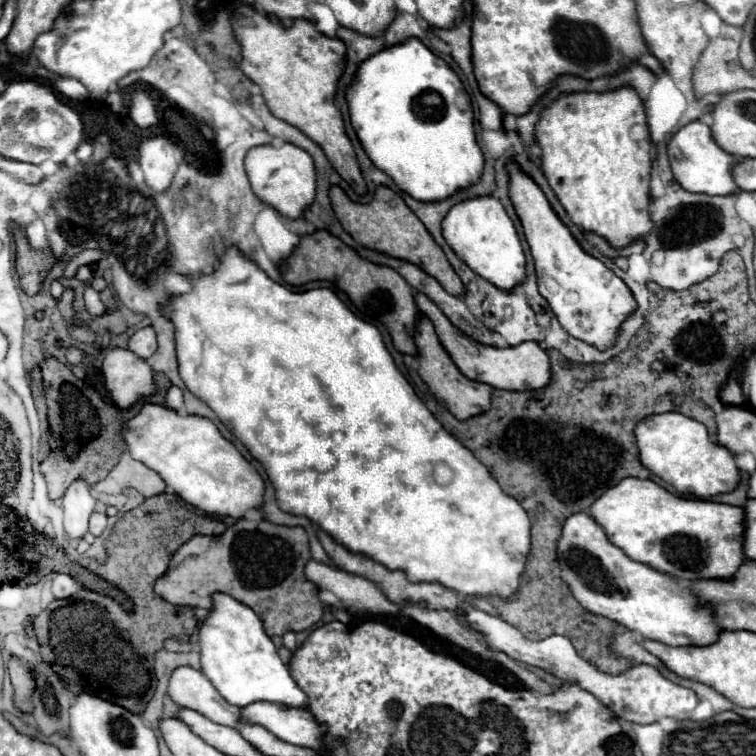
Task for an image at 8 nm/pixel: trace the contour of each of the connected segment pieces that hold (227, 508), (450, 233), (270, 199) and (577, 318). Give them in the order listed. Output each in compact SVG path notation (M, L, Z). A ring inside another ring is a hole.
M143 401L141 411L125 421L123 441L133 459L151 467L181 499L205 513L239 519L263 501L263 479L255 467L205 417L181 415L167 405Z
M483 195L479 199L467 199L451 207L441 223L447 245L463 259L477 275L491 281L499 289L511 289L525 277L525 255L517 235L517 229L505 213L499 199Z
M269 143L269 145L253 147L245 157L245 169L255 195L285 217L291 219L301 217L307 205L311 205L315 199L313 159L301 147L295 147L291 143L281 143L281 145Z
M511 167L509 199L521 219L525 239L531 247L539 293L547 299L559 323L569 335L595 345L597 349L611 347L617 339L619 325L637 307L629 287L607 269L605 263L583 251L567 225L553 211L539 185L533 179L527 179L523 171L515 171L515 167Z

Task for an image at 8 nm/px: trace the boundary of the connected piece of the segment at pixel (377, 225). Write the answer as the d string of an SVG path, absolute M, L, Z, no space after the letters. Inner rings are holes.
M335 185L329 189L329 199L331 199L331 207L333 207L339 223L359 245L381 251L381 253L397 257L397 259L405 259L413 265L419 265L425 273L435 277L443 285L443 289L451 295L465 293L461 279L455 275L453 267L447 263L447 257L443 255L441 247L431 239L429 231L423 227L423 223L419 223L417 215L389 187L377 187L373 201L367 205L353 203L351 199L347 199L345 191Z

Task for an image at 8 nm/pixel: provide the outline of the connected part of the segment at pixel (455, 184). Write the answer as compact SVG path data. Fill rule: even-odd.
M409 37L407 41L403 43L397 43L397 45L391 45L391 47L385 47L381 49L379 53L367 57L363 63L359 63L355 75L353 75L353 81L351 85L347 87L345 91L345 99L347 99L347 105L349 105L349 117L351 117L351 125L367 153L367 157L375 163L375 167L379 167L381 171L385 171L387 175L391 175L391 179L395 179L397 187L405 193L409 193L413 199L419 199L419 201L435 201L435 199L445 199L449 195L453 195L457 189L465 189L469 187L471 183L477 183L479 181L479 175L483 171L483 153L475 141L475 129L473 129L473 109L471 109L471 101L469 101L469 95L465 93L463 89L463 83L461 79L453 73L453 69L449 69L449 65L445 61L441 61L437 55L433 55L417 37Z

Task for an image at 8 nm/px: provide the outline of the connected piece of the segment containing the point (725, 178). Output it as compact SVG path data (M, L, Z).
M693 121L693 123L687 123L685 127L681 127L671 137L671 141L667 145L667 155L669 155L669 163L671 163L671 171L675 175L675 181L685 191L705 193L705 195L729 195L737 189L737 185L731 177L731 169L737 163L737 159L715 145L715 141L711 139L709 125L705 125L701 121Z

